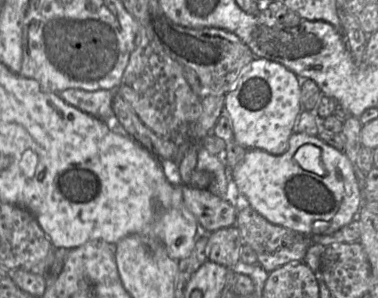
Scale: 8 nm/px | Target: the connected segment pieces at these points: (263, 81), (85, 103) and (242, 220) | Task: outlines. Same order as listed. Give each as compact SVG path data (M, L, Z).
M255 57L243 70L234 89L225 94L224 113L231 121L238 145L281 155L288 148L290 136L302 111L297 75L280 63Z
M67 89L60 92L59 96L71 106L104 120L113 130L125 133L112 109L114 93L109 90Z
M251 206L237 213L235 225L244 244L249 245L257 255L257 263L268 273L292 262L303 262L308 248L313 244L308 236L267 221Z

